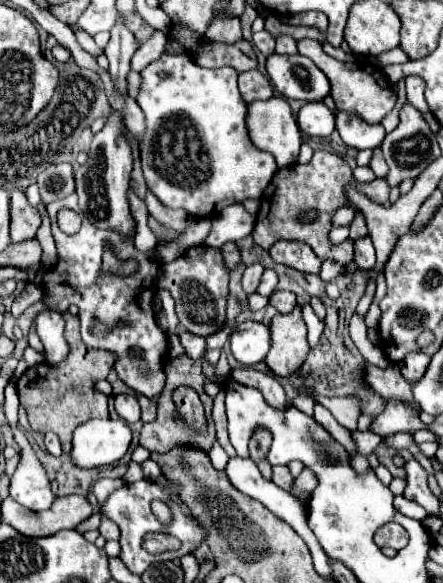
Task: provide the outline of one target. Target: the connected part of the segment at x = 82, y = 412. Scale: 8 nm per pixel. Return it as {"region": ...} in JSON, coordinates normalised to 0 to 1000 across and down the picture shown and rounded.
{"region":[[[158,535],[140,539],[149,549],[149,587],[158,604],[144,621],[117,624],[86,624],[63,631],[41,652],[36,669],[45,679],[45,693],[59,700],[63,724],[81,741],[122,741],[140,758],[140,772],[163,772],[163,741],[199,724],[203,717],[244,717],[244,679],[226,676],[212,659],[244,645],[257,631],[257,611],[239,600],[208,600],[181,580],[181,549]]]}

